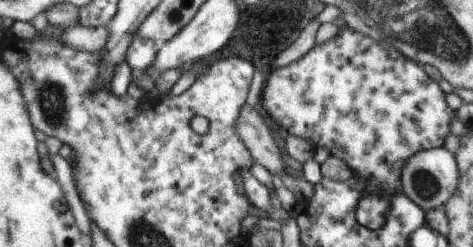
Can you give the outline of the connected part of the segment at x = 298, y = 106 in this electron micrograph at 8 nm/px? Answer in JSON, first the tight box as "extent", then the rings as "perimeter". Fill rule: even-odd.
{"extent":[259,27,453,231],"perimeter":[[[348,27],[339,30],[334,39],[321,44],[315,44],[298,61],[286,67],[273,68],[273,71],[269,71],[265,76],[259,101],[263,110],[277,125],[279,124],[284,127],[287,134],[304,138],[314,148],[325,147],[331,156],[341,159],[351,169],[353,176],[359,176],[364,179],[363,197],[358,200],[356,216],[357,223],[362,227],[369,228],[370,231],[379,231],[385,225],[390,211],[390,195],[394,195],[395,192],[401,192],[401,171],[405,168],[406,160],[419,151],[441,148],[443,140],[447,133],[451,131],[453,124],[453,111],[445,105],[445,95],[437,87],[437,83],[431,81],[423,73],[423,69],[419,69],[413,61],[405,59],[403,55],[401,55],[401,63],[399,63],[399,52],[395,49],[385,44],[379,44],[379,41],[374,36],[363,36]]]}

